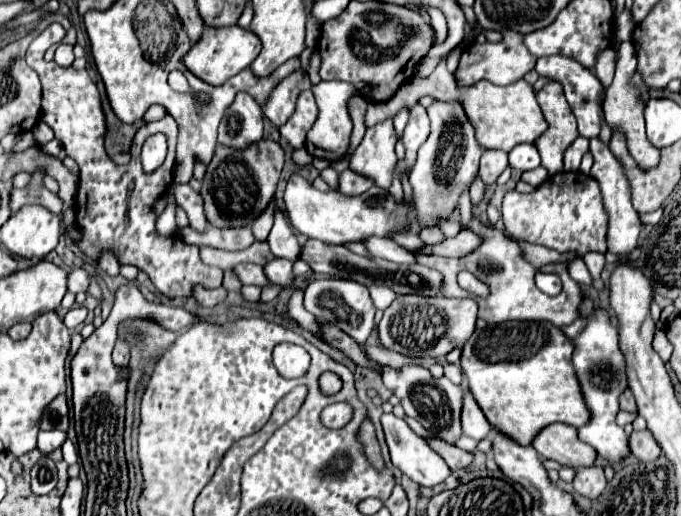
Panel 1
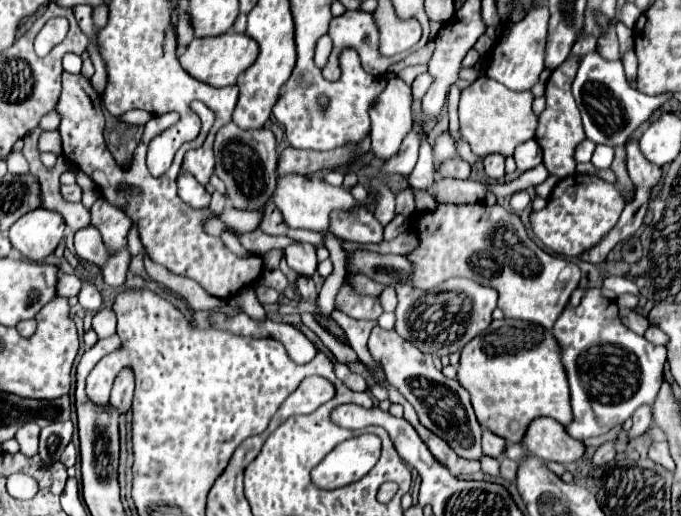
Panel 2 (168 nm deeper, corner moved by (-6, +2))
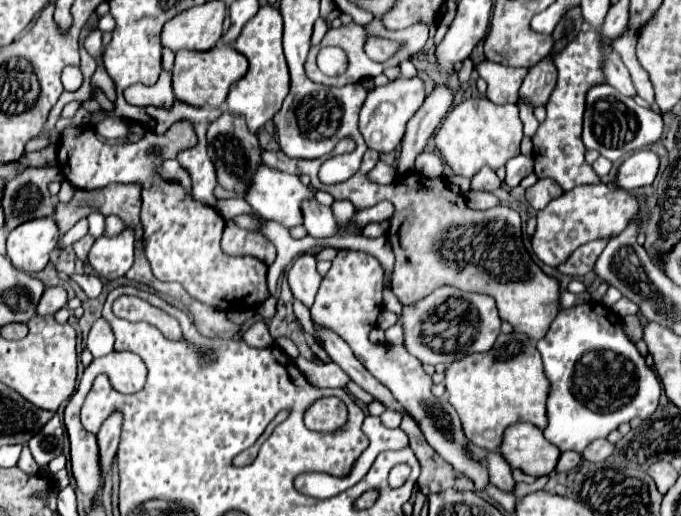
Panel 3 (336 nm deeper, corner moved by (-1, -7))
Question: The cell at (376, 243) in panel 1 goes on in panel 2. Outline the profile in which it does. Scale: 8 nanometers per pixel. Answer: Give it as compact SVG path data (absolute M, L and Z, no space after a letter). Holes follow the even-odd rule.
M355 209L351 213L333 213L331 229L337 239L355 241L355 243L381 243L383 225L375 219L373 213L365 209Z

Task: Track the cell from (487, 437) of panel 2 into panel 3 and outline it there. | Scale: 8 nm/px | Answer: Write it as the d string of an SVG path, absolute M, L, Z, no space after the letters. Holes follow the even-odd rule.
M490 452L488 454L488 472L490 472L490 482L494 486L498 486L504 492L514 492L514 478L512 478L512 468L508 466L508 462L498 454L498 452Z

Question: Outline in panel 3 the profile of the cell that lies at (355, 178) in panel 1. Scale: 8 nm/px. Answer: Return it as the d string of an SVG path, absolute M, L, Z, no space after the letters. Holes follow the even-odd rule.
M446 84L434 86L434 90L428 94L422 108L414 114L414 118L408 122L406 136L402 142L400 156L396 160L398 164L398 176L414 172L414 160L424 150L428 138L434 134L446 112L450 110L454 102L454 92Z

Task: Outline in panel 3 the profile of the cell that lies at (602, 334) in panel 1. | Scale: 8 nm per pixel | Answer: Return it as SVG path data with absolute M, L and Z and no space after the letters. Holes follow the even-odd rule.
M584 302L562 310L536 348L544 358L544 374L550 382L550 394L546 402L548 426L544 428L544 438L562 452L582 452L592 440L606 438L622 422L630 422L636 416L648 418L658 408L662 388L656 374L646 366L646 360L624 334L622 318L598 302Z

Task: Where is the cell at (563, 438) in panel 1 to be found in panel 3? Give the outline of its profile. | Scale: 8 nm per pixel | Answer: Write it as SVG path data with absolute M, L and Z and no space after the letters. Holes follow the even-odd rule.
M516 424L516 426L508 426L508 430L504 432L502 444L500 444L500 454L502 458L512 464L514 468L522 470L524 474L530 476L546 476L556 468L556 462L560 458L560 450L556 450L556 446L552 446L544 436L542 430L530 424Z

